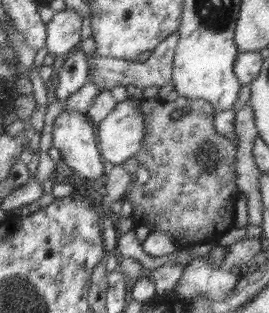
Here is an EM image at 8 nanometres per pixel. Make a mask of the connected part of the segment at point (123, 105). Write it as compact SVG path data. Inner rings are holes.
M127 97L117 102L115 109L95 126L99 152L104 161L122 164L139 153L146 134L143 114L141 99Z

